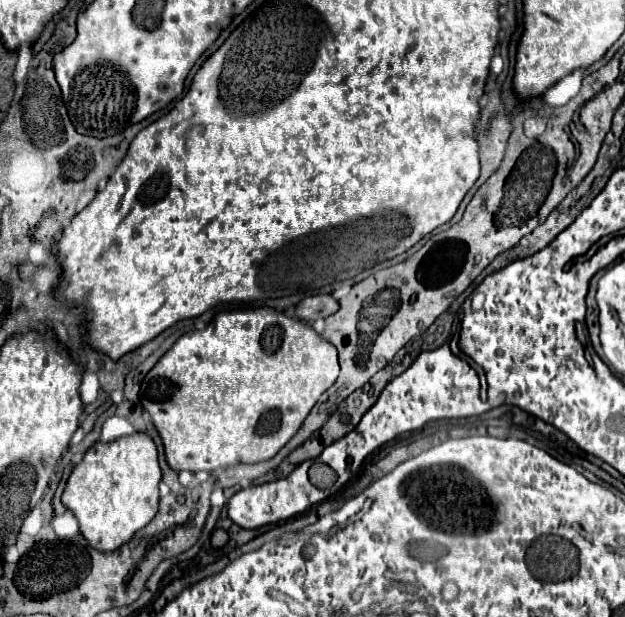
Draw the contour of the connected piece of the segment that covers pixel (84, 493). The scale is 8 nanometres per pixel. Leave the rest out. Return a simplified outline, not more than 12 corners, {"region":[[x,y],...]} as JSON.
{"region":[[148,433],[94,443],[62,503],[114,551],[158,511]]}

